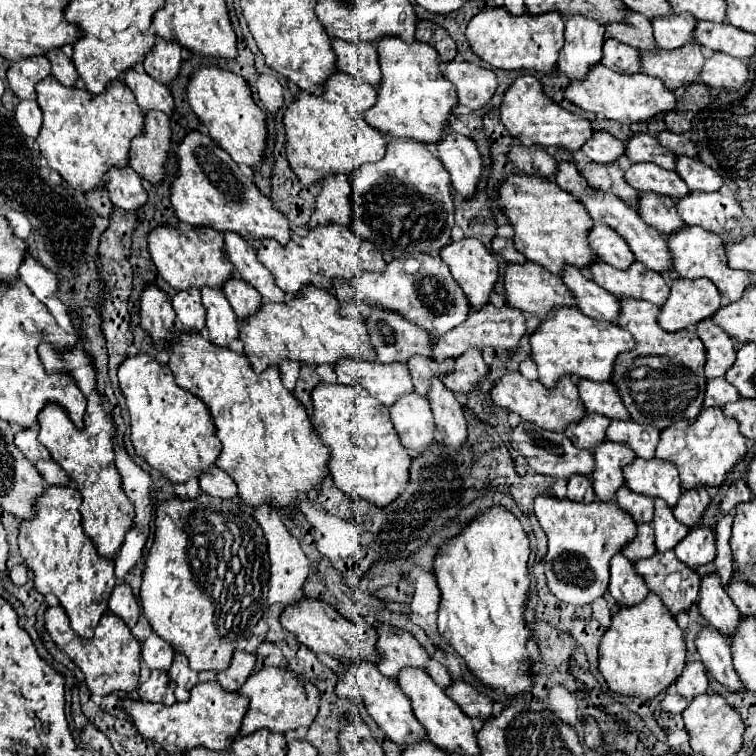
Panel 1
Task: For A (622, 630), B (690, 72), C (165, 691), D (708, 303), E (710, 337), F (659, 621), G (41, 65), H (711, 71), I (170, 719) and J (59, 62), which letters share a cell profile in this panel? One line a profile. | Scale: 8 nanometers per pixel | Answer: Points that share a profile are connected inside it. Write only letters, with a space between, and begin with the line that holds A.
A F
B
C
D
E
G
H
I
J

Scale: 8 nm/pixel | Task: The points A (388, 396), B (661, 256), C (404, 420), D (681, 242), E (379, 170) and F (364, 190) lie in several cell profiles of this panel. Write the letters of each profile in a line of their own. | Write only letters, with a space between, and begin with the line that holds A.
A
B
C
D
E F

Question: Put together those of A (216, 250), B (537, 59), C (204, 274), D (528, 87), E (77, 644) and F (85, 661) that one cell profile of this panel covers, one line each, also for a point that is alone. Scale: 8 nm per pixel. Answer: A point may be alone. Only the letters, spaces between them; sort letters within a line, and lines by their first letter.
A C
B
D
E F

